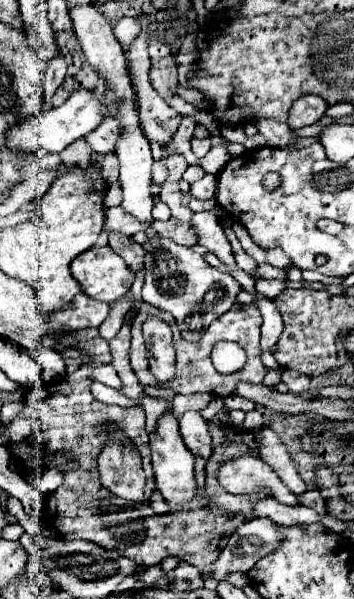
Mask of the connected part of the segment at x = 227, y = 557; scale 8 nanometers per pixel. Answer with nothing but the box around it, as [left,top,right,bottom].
[203,518,281,582]

